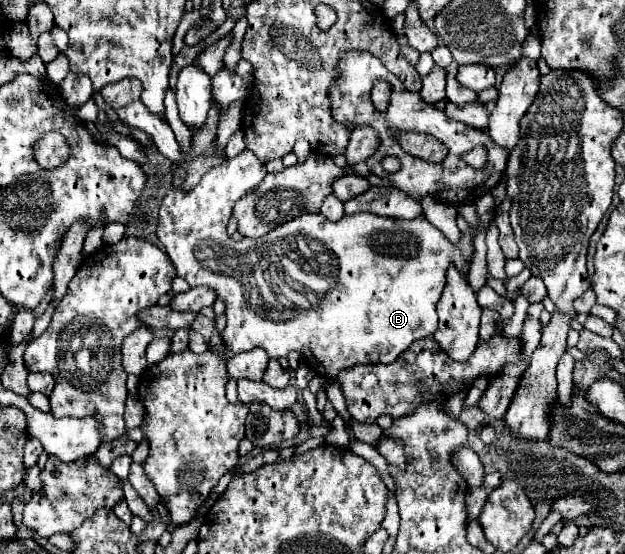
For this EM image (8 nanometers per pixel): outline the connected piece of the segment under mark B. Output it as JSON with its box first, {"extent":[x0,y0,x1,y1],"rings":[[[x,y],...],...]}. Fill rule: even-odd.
{"extent":[117,101,495,377],"rings":[[[135,101],[117,111],[119,119],[133,127],[145,131],[153,145],[173,163],[173,187],[163,197],[159,209],[159,225],[157,235],[163,243],[169,259],[173,261],[177,275],[183,277],[191,287],[209,285],[217,291],[217,297],[227,303],[225,315],[227,325],[219,333],[221,341],[227,349],[225,357],[235,357],[249,349],[265,349],[269,357],[287,357],[291,351],[297,351],[305,357],[305,363],[311,369],[317,369],[319,375],[337,377],[341,369],[355,367],[359,363],[391,363],[395,361],[413,341],[433,335],[437,331],[437,311],[435,305],[441,299],[445,287],[447,267],[453,263],[461,273],[469,273],[473,261],[473,237],[479,231],[485,231],[489,221],[495,215],[493,195],[487,193],[481,197],[477,207],[477,223],[469,225],[467,231],[461,233],[457,245],[453,245],[437,227],[433,227],[425,217],[415,221],[397,221],[379,217],[373,213],[355,213],[345,215],[341,221],[333,223],[323,219],[321,213],[303,213],[295,221],[289,221],[259,239],[241,239],[233,241],[225,227],[231,217],[231,207],[250,189],[256,187],[267,175],[263,163],[257,161],[253,153],[247,149],[235,159],[223,161],[219,167],[209,169],[199,185],[193,191],[183,191],[181,181],[181,153],[175,141],[175,135],[167,123],[159,119],[159,115],[147,113],[147,107],[141,101]],[[293,279],[301,279],[307,283],[305,293],[293,291]],[[277,301],[283,303],[283,313],[275,311],[275,317],[269,319],[267,311],[263,315],[263,303]]]}

